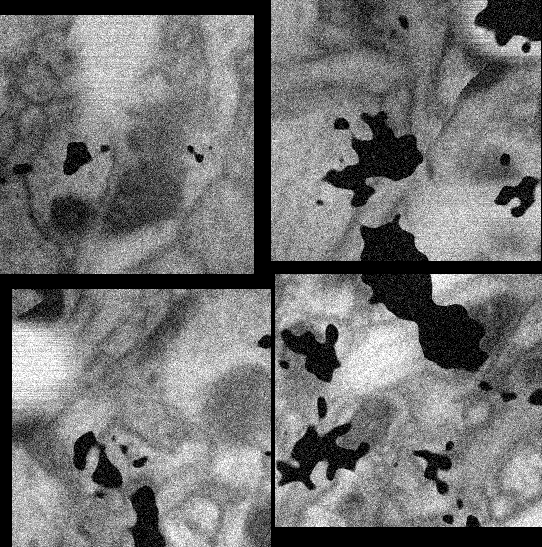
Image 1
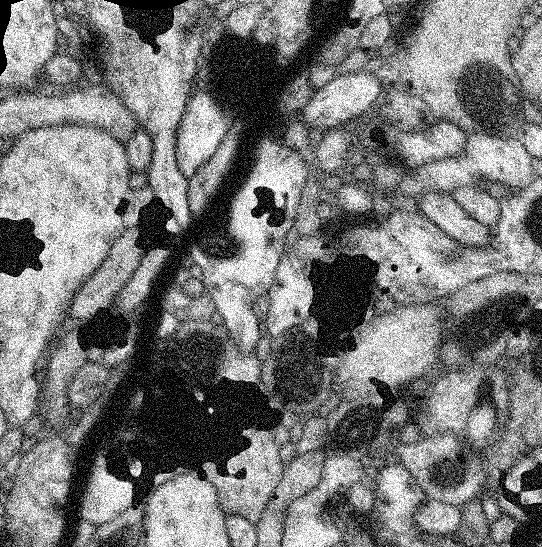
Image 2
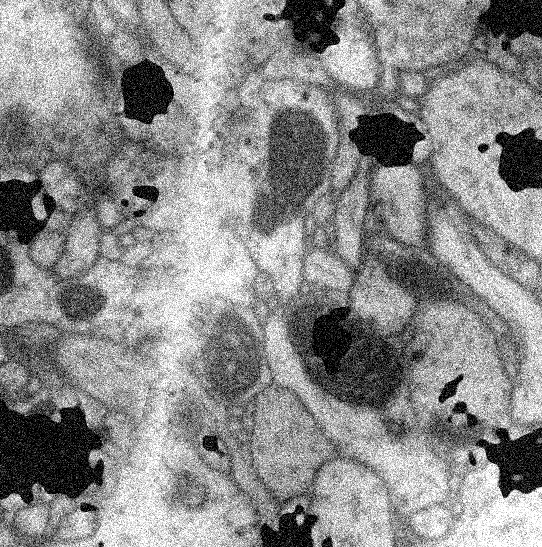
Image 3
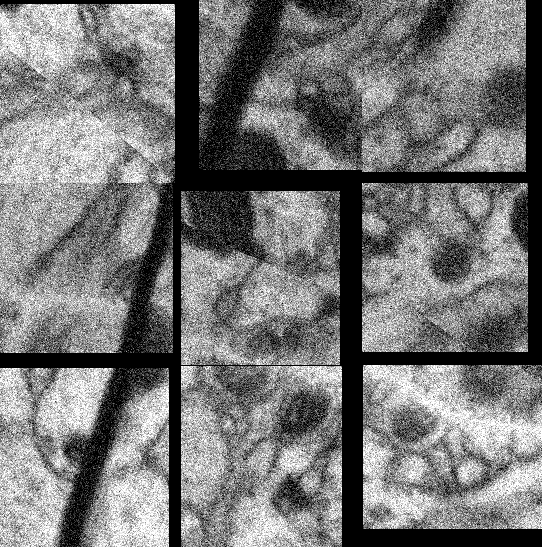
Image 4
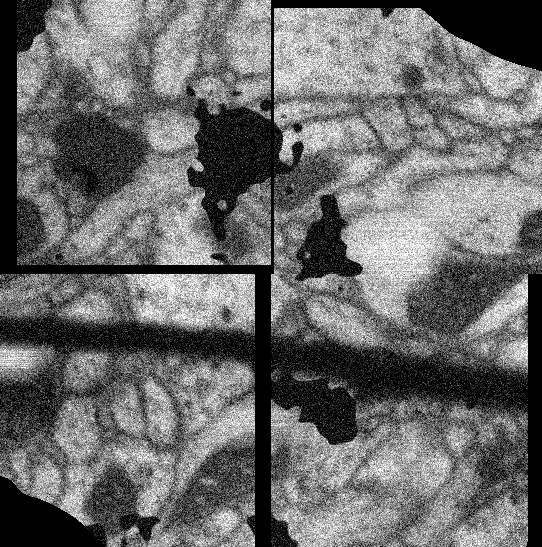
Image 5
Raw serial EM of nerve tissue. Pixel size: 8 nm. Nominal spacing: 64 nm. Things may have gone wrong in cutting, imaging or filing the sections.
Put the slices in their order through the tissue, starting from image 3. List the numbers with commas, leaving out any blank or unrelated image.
3, 4, 2, 1, 5

